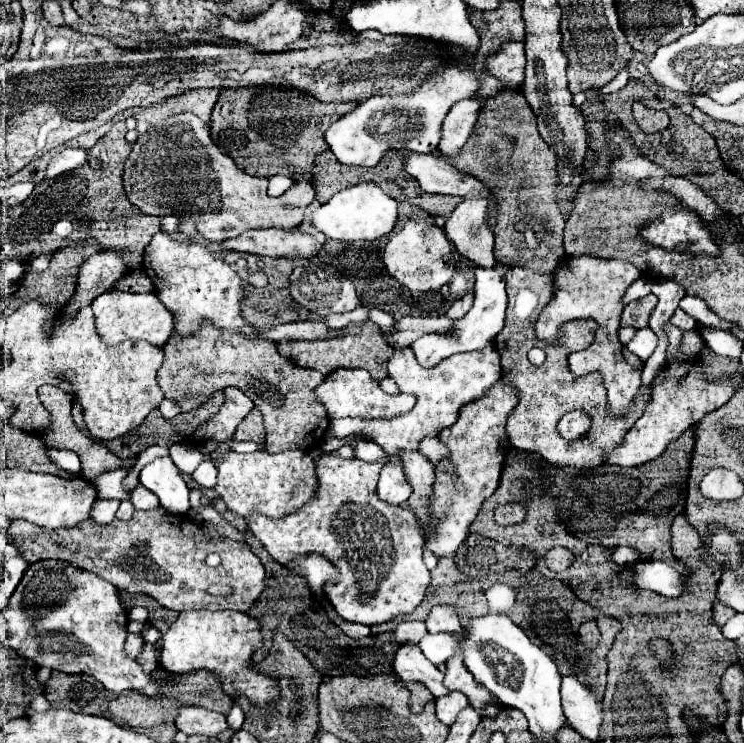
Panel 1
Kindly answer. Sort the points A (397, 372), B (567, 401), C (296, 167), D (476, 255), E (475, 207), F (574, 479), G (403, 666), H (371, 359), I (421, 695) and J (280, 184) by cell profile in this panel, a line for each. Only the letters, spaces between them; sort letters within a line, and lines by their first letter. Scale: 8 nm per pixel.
A
B
C
D E
F
G
H
I
J

